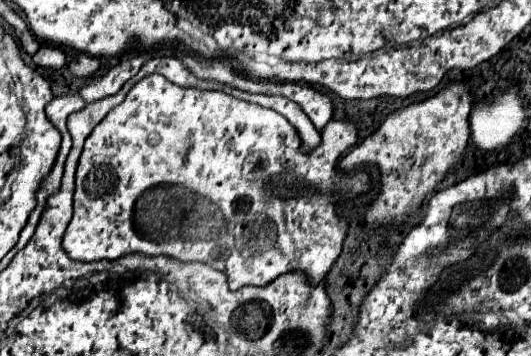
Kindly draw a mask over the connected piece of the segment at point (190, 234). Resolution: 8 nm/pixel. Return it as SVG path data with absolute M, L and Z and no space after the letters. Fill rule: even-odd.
M148 75L138 81L126 99L88 135L76 171L74 217L62 239L62 249L68 257L74 261L116 261L130 253L148 257L168 255L182 263L196 261L220 269L228 277L230 291L238 291L244 285L264 287L292 271L304 273L308 283L316 287L336 263L348 235L350 219L338 213L336 207L372 191L370 173L360 171L360 177L342 177L342 173L336 173L344 151L358 141L358 127L352 121L332 119L320 131L322 143L312 151L302 151L296 129L276 111L238 101L224 91L178 87L158 77ZM220 135L236 135L240 143L256 147L256 155L248 153L246 159L236 163L232 147L216 145ZM178 175L184 177L186 187L180 185ZM164 223L172 231L164 231Z

